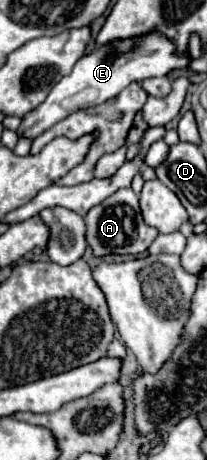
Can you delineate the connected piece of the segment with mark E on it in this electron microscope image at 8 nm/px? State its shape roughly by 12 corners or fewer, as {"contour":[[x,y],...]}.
{"contour":[[156,31],[96,47],[52,87],[18,137],[36,139],[134,81],[188,65]]}

